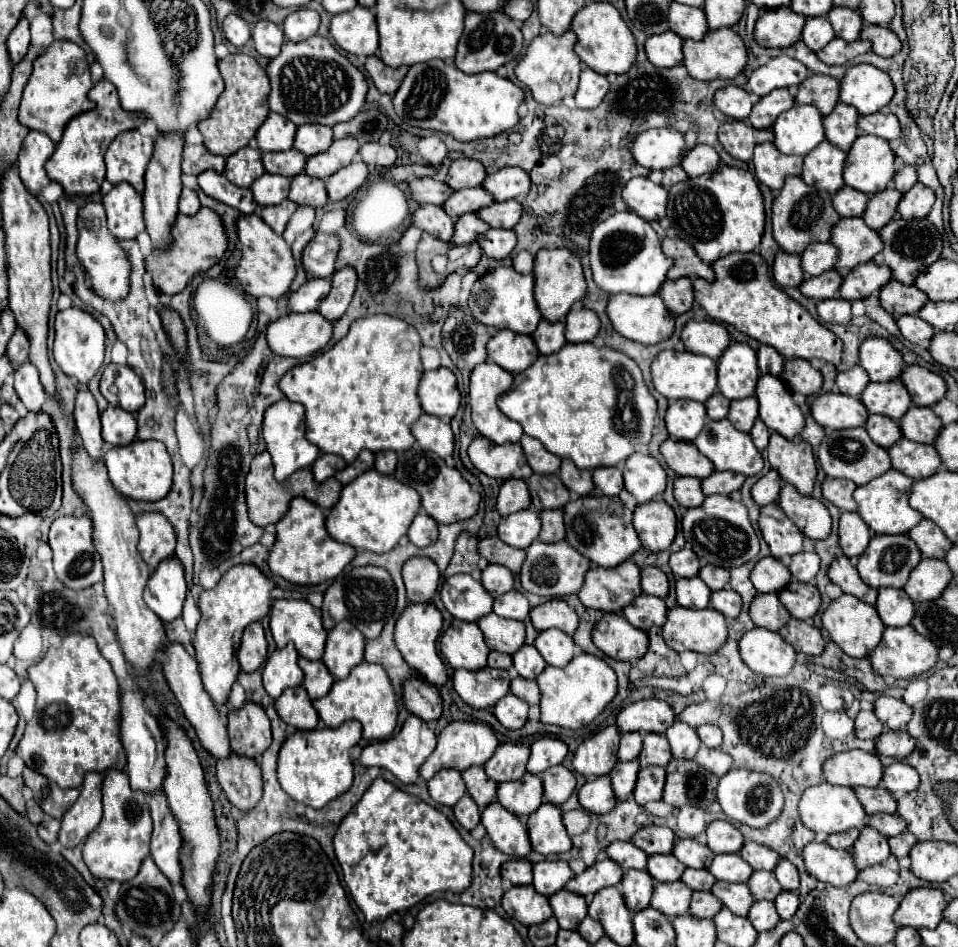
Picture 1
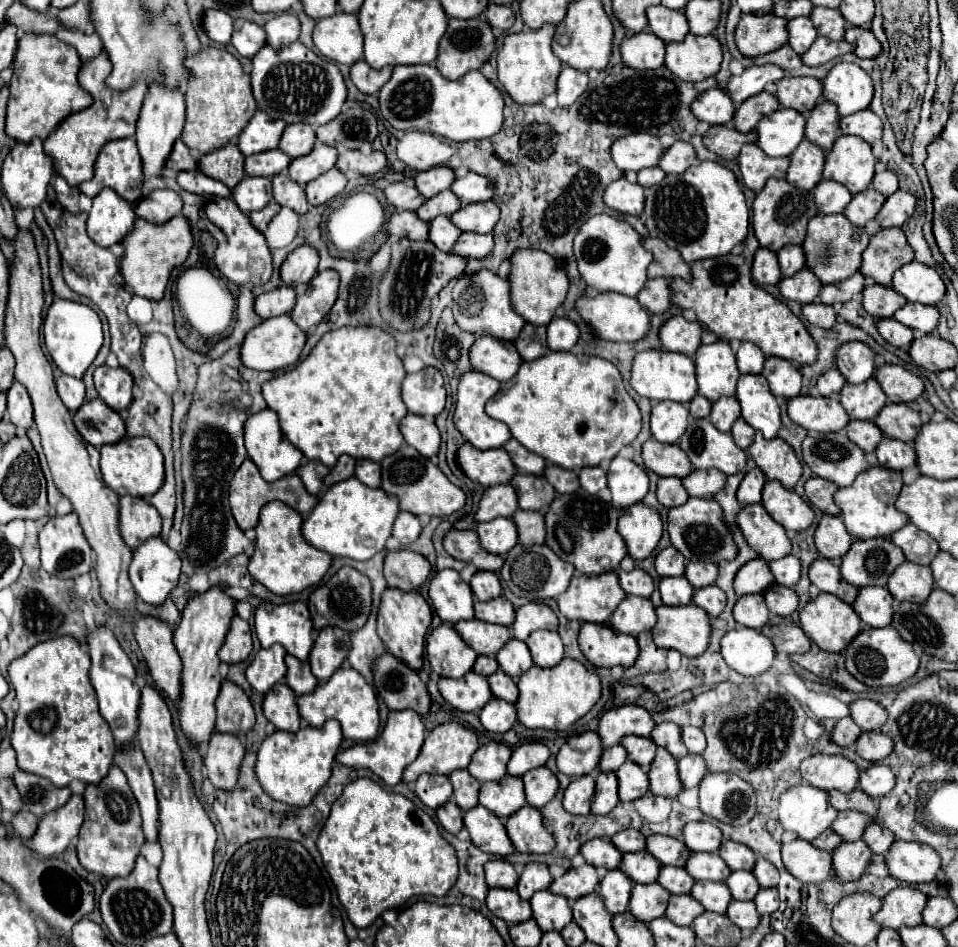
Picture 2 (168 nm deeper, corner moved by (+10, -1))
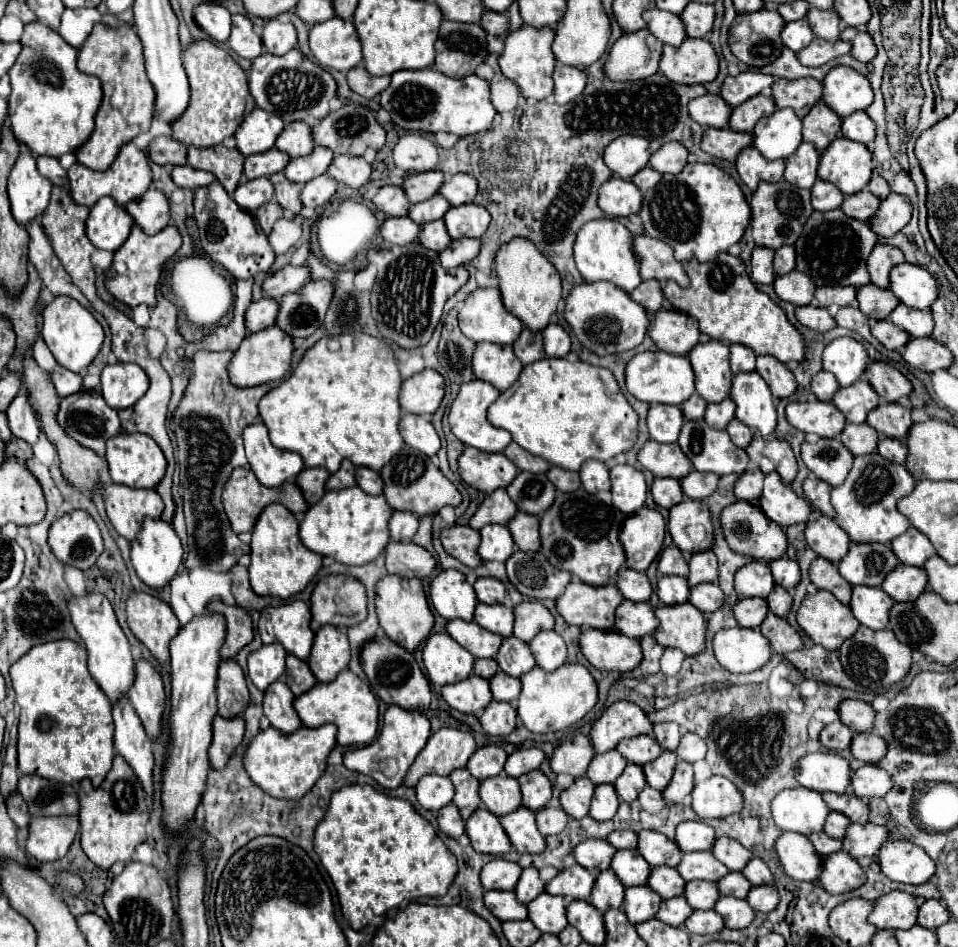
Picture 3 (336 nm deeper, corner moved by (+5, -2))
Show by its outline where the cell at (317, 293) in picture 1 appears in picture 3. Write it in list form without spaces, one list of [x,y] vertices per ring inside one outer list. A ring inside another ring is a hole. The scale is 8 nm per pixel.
[[[262,297],[260,301],[252,303],[246,311],[246,329],[248,329],[248,333],[256,333],[256,331],[262,331],[262,329],[274,325],[276,315],[278,315],[278,303],[274,299]]]

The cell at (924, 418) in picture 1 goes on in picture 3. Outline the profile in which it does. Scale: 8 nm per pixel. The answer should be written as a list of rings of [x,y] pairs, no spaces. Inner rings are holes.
[[[880,403],[868,413],[866,423],[874,427],[878,435],[892,437],[892,439],[904,439],[912,425],[910,411],[912,411],[910,407],[902,407],[898,403]]]

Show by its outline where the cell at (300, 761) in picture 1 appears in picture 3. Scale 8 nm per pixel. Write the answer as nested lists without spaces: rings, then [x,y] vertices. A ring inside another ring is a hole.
[[[322,725],[316,729],[300,727],[294,733],[282,733],[274,727],[260,731],[244,753],[244,767],[250,779],[262,787],[268,795],[278,799],[300,799],[304,797],[318,777],[326,769],[326,757],[336,745],[336,727]]]

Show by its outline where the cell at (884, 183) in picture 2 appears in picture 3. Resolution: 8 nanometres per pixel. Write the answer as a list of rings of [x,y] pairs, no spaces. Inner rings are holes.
[[[872,175],[872,179],[870,179],[866,189],[870,189],[878,199],[886,199],[890,195],[890,187],[888,187],[888,183],[880,175]]]

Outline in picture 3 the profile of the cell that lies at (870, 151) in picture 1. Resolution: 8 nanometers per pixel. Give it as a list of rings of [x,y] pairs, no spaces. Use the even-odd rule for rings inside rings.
[[[846,137],[834,139],[830,147],[820,155],[818,177],[838,185],[844,195],[864,189],[872,175],[872,155],[864,143],[850,141]]]

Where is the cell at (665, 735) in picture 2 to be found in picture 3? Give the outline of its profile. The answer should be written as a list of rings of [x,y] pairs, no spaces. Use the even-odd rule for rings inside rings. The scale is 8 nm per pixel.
[[[658,723],[654,725],[654,737],[662,749],[676,751],[680,743],[680,729],[676,723]]]

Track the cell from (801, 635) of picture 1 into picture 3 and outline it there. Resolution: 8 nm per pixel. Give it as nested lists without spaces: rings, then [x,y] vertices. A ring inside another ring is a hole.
[[[768,613],[768,617],[760,625],[760,631],[770,641],[774,653],[784,655],[788,651],[802,649],[802,639],[800,639],[798,631],[794,627],[790,627],[786,619],[782,619],[774,613]]]

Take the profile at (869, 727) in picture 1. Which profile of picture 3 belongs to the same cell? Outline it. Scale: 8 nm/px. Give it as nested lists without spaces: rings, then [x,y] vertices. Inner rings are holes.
[[[834,721],[822,729],[820,743],[830,751],[842,751],[842,749],[850,747],[852,737],[854,737],[854,731],[850,731],[844,723]]]

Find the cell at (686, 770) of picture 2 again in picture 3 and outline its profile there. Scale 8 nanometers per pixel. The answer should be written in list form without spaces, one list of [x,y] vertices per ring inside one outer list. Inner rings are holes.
[[[678,761],[674,775],[670,779],[670,783],[666,785],[666,789],[662,791],[662,797],[670,803],[676,805],[680,803],[694,787],[694,773],[692,773],[692,765],[686,761]]]

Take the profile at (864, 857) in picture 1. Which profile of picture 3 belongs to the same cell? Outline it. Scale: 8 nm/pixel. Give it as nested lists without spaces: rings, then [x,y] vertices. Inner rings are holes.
[[[838,851],[834,855],[824,857],[818,881],[824,891],[840,895],[844,891],[858,889],[866,881],[866,875],[854,857],[850,857],[846,851]]]

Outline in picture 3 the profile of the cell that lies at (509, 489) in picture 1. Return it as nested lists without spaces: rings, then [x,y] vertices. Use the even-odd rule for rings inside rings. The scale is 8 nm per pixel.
[[[496,489],[494,493],[490,493],[482,501],[478,511],[472,515],[470,527],[482,529],[484,525],[490,525],[490,523],[502,523],[504,525],[516,515],[516,511],[518,511],[518,507],[514,507],[508,493],[504,489]]]

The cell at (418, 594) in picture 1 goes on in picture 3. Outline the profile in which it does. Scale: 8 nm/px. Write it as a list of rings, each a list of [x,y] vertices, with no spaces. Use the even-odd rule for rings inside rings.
[[[392,541],[386,545],[386,569],[388,573],[396,573],[400,577],[412,579],[424,579],[432,573],[436,567],[436,561],[432,553],[428,553],[424,547],[418,547],[416,543],[408,541]]]

